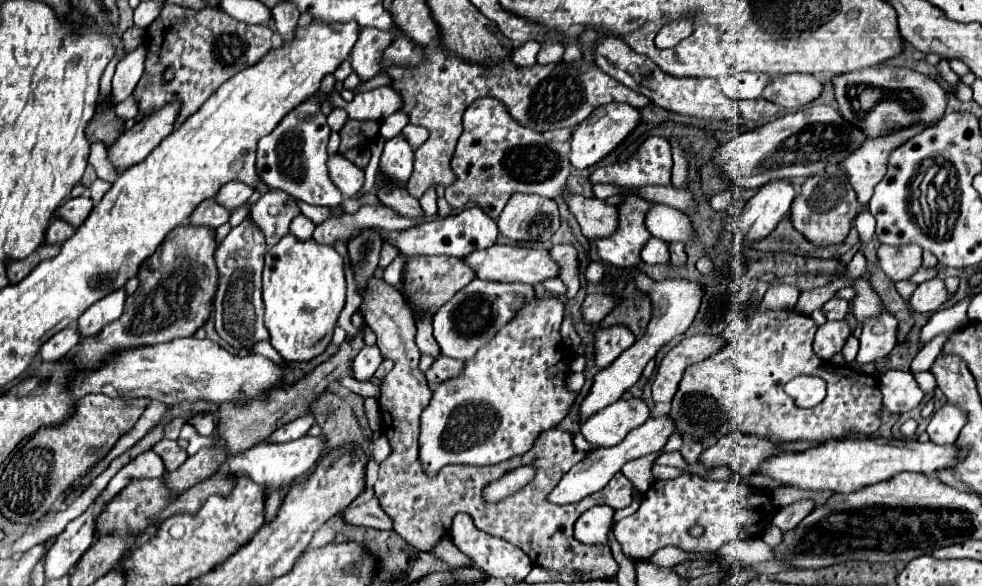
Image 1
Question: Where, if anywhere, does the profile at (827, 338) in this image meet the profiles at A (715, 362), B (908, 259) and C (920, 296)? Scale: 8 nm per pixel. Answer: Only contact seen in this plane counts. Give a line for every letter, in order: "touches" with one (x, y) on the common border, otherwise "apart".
A: touches (815, 352)
B: apart
C: apart

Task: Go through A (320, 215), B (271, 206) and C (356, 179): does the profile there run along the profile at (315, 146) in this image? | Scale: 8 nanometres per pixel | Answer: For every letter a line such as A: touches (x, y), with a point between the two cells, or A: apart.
A: touches (316, 205)
B: touches (284, 191)
C: touches (331, 179)

